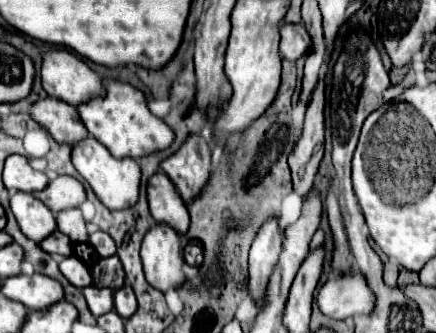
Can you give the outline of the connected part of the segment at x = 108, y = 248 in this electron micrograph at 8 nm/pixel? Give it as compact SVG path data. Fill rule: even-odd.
M96 231L90 235L90 243L94 245L94 249L102 255L102 257L112 257L116 253L116 245L114 245L114 239L104 233L104 231Z

